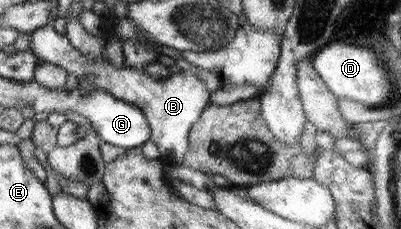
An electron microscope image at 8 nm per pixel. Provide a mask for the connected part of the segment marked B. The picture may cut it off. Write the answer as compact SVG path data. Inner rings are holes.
M52 22L43 28L29 32L31 34L30 51L36 54L40 62L56 64L69 74L74 74L78 82L88 80L99 90L110 92L117 100L137 106L149 124L150 140L159 148L160 156L180 165L189 148L189 132L199 120L199 116L210 105L210 92L206 84L192 71L172 73L163 80L157 80L140 70L131 67L116 68L107 57L92 59L75 48L69 39L53 29Z

